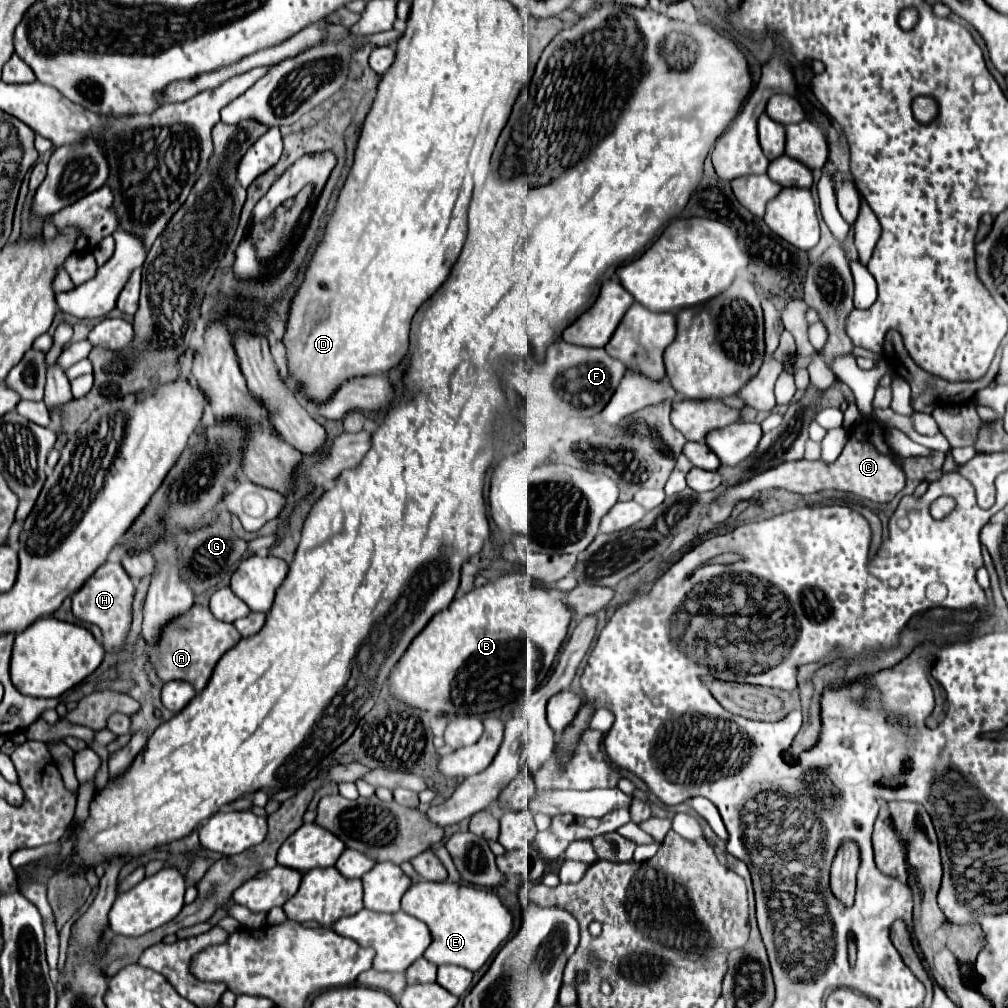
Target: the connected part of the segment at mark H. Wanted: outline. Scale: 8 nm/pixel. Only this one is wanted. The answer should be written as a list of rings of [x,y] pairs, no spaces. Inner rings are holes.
[[[108,560],[72,596],[72,612],[80,620],[96,624],[104,634],[104,648],[108,652],[116,652],[122,646],[124,636],[126,636],[126,632],[130,628],[130,620],[132,620],[130,604],[132,604],[132,598],[134,598],[134,584],[130,580],[130,576],[126,576],[126,570],[122,568],[120,562],[110,562]]]

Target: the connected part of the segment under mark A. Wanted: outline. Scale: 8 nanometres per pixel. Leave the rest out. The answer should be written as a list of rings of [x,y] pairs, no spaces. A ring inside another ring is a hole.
[[[194,604],[188,612],[172,618],[168,624],[164,624],[158,642],[146,644],[146,658],[148,662],[154,666],[158,678],[162,682],[170,682],[170,680],[186,680],[194,686],[196,692],[202,692],[214,672],[214,666],[218,664],[218,660],[224,656],[224,652],[228,652],[230,648],[234,648],[240,642],[240,634],[236,632],[236,628],[232,624],[226,624],[218,618],[214,618],[208,612],[208,606],[202,604]]]

